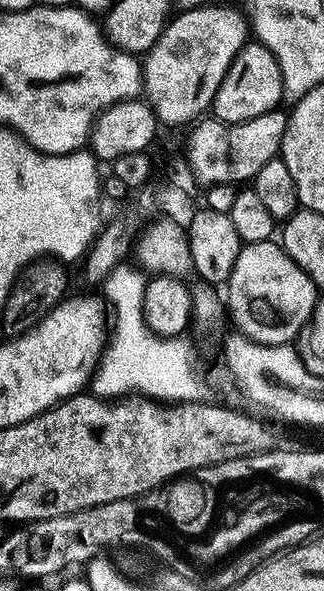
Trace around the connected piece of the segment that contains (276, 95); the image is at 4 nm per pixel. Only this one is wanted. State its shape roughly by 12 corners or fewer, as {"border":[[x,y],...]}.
{"border":[[263,44],[233,58],[211,103],[236,124],[284,103],[281,66]]}

